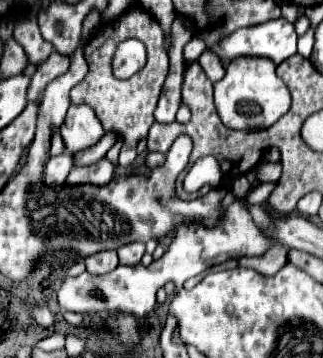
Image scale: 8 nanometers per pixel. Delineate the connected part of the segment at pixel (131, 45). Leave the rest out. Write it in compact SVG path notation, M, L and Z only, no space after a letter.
M139 39L121 41L113 57L113 75L117 79L129 79L145 65L145 59L147 59L147 49Z

